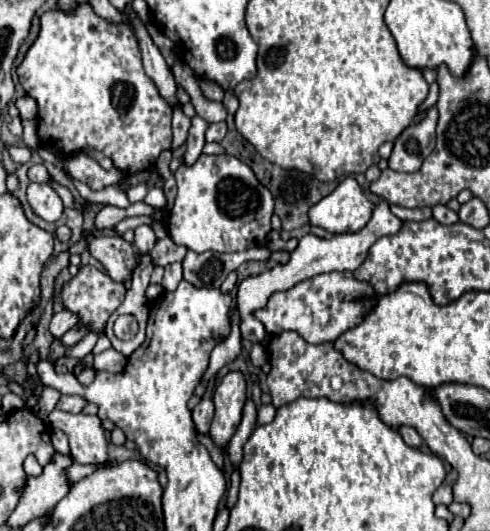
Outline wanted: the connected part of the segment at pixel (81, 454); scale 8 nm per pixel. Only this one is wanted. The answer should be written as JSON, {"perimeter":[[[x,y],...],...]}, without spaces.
{"perimeter":[[[53,410],[49,414],[49,422],[53,428],[59,428],[69,436],[75,462],[97,466],[107,464],[107,440],[97,416]]]}

